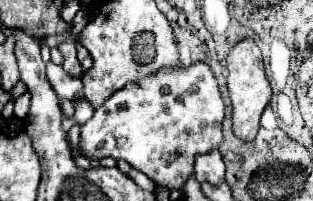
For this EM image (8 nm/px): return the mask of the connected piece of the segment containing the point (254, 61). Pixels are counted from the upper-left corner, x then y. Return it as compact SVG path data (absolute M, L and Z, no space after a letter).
M241 39L233 45L233 49L229 51L225 61L227 61L227 69L229 69L227 87L229 87L229 97L233 103L233 133L243 141L251 141L257 135L261 113L271 99L271 85L263 71L261 51L253 39Z

